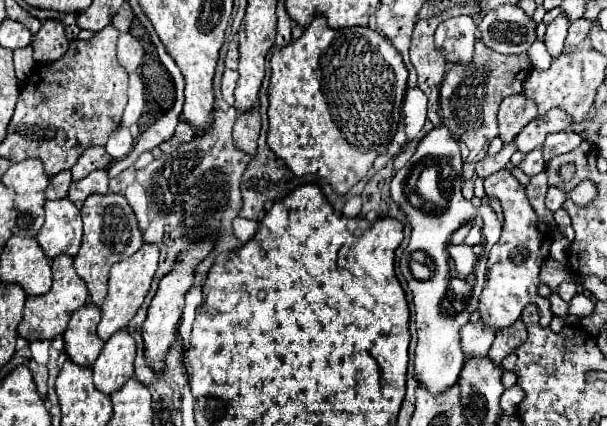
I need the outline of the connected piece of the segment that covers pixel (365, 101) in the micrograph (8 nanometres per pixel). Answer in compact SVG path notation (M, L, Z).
M317 16L299 40L273 52L271 72L267 146L295 176L315 174L325 178L337 194L347 194L367 176L375 158L387 150L387 144L397 132L407 80L401 54L381 32L367 26L333 30L323 16Z

